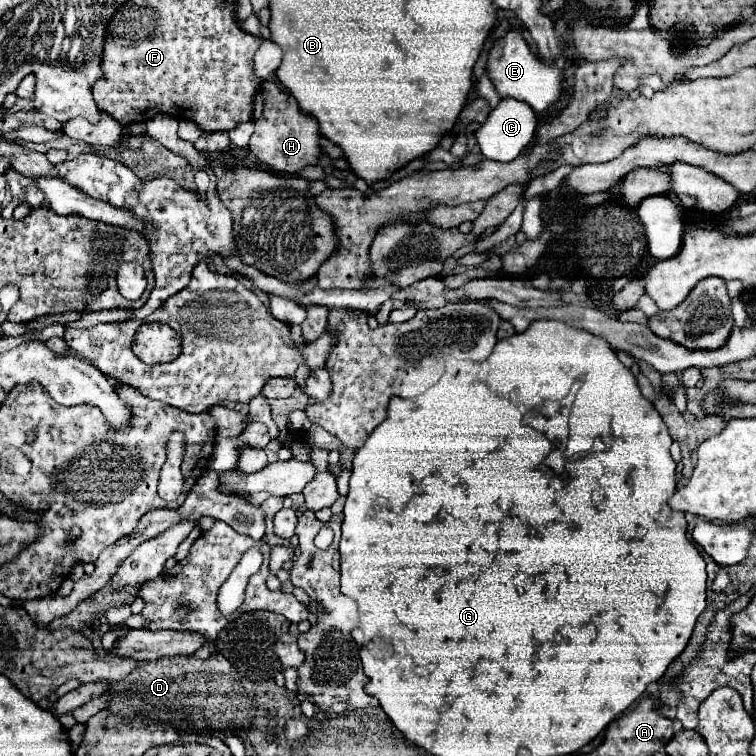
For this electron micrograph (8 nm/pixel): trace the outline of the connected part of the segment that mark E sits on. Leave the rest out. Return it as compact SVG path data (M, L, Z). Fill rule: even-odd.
M515 30L507 32L505 38L497 40L495 46L489 52L487 60L487 74L491 76L497 92L501 98L517 98L527 102L535 112L547 110L553 102L561 98L563 88L563 70L559 70L555 64L545 64L541 58L533 56L523 36Z

